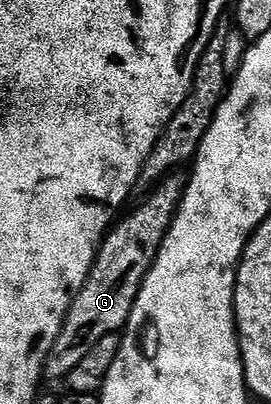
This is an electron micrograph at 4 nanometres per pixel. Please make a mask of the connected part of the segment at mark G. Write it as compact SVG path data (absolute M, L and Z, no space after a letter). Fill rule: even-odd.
M180 175L165 177L133 213L125 212L104 234L104 242L96 253L90 275L68 308L68 319L54 347L48 352L44 364L47 380L63 382L68 373L74 371L74 366L89 353L90 347L102 339L102 335L120 333L127 326L142 283L152 270L152 260L156 258L160 244L168 238L168 228L180 207L186 181L183 176L176 176Z

